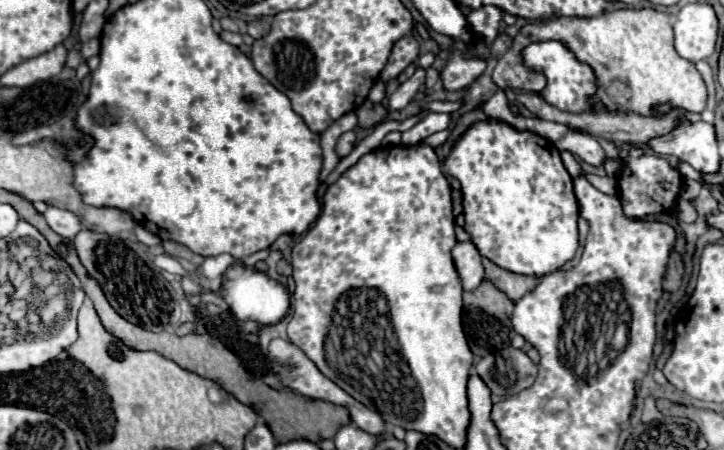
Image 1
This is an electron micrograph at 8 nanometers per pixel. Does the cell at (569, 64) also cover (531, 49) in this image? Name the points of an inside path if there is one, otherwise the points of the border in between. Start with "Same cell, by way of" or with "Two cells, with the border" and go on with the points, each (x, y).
Same cell, by way of (549, 51)

